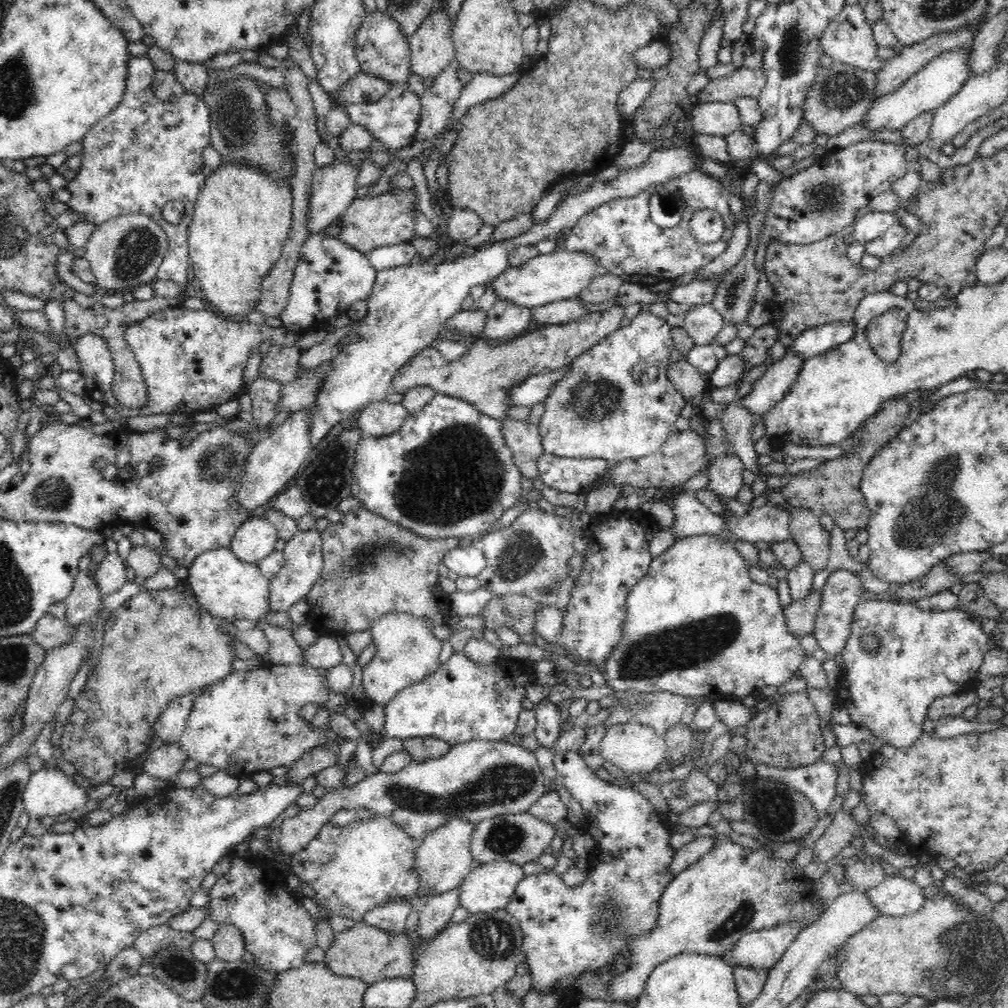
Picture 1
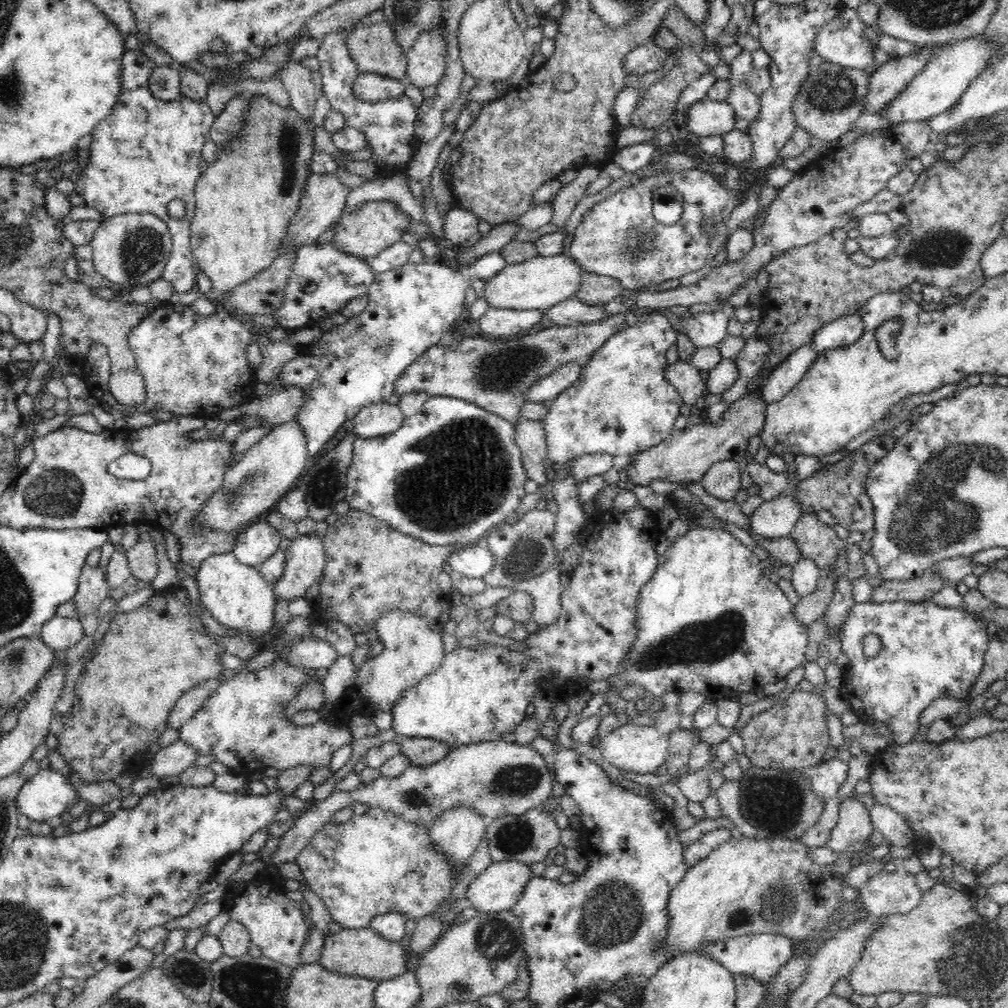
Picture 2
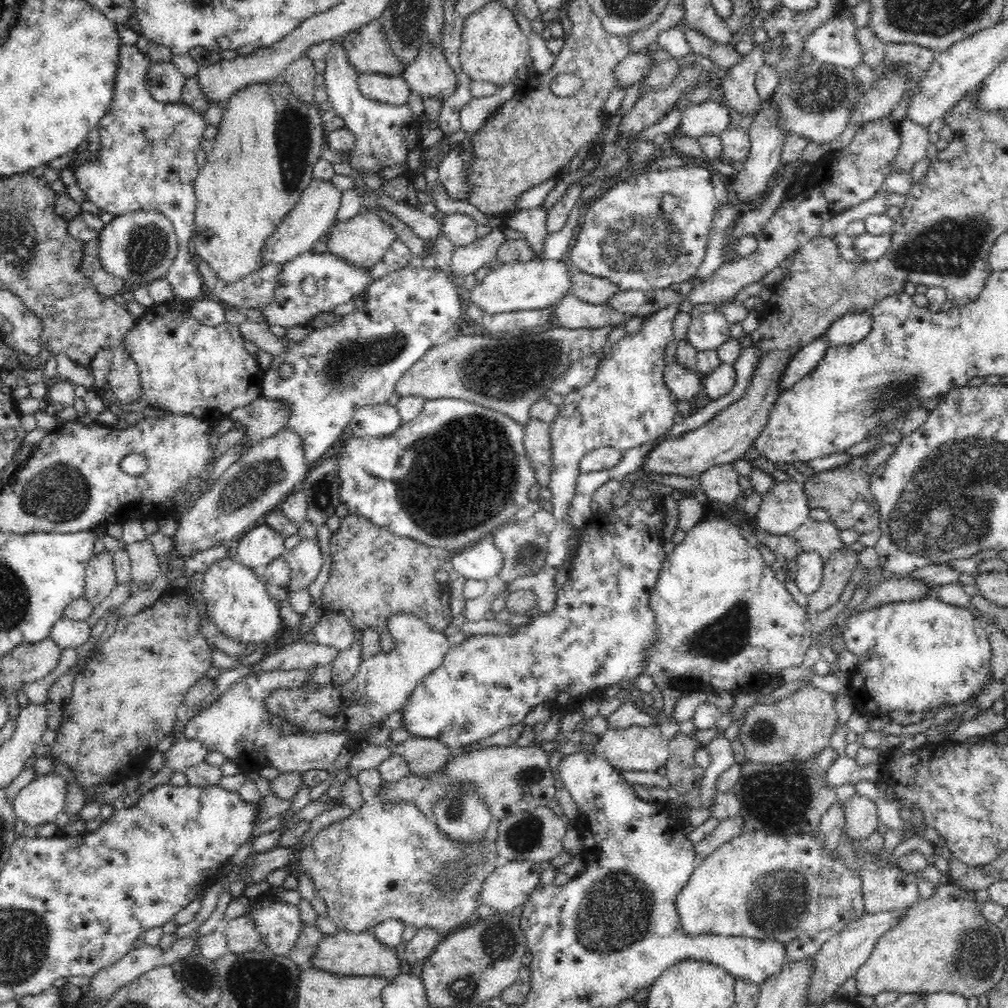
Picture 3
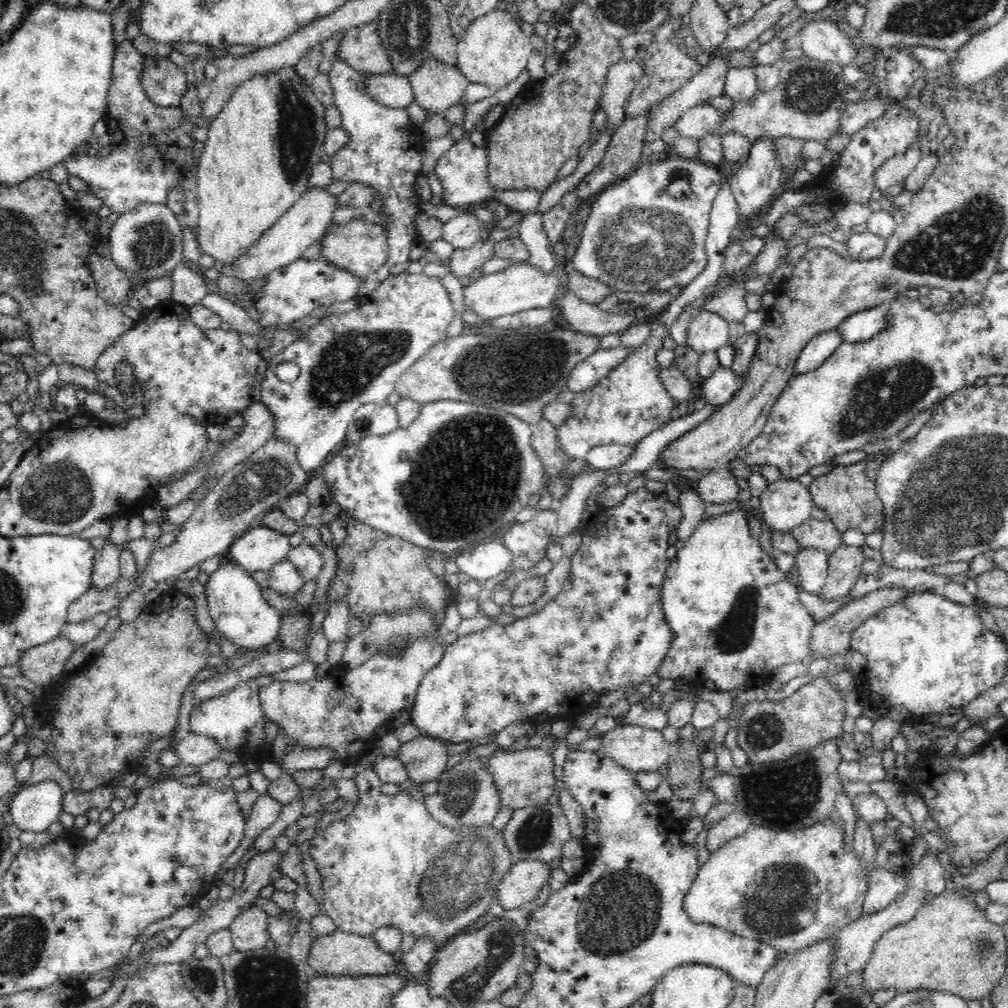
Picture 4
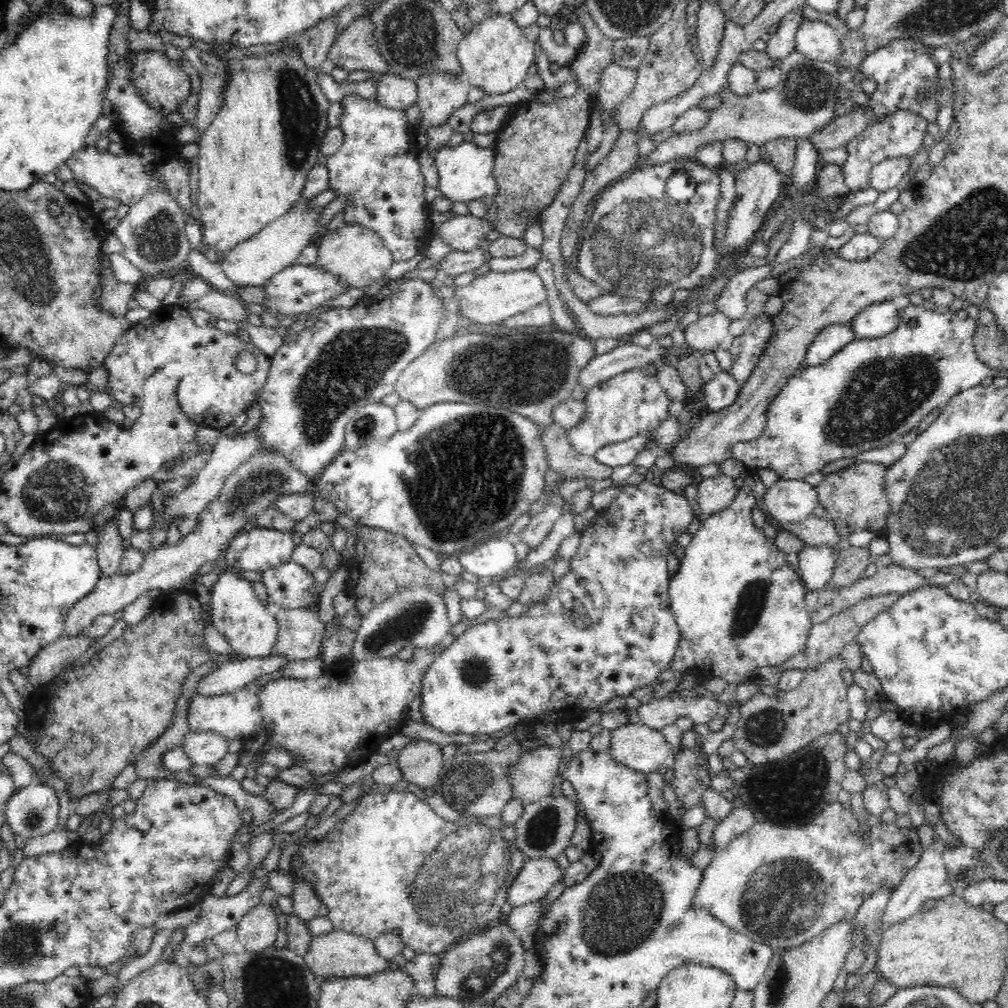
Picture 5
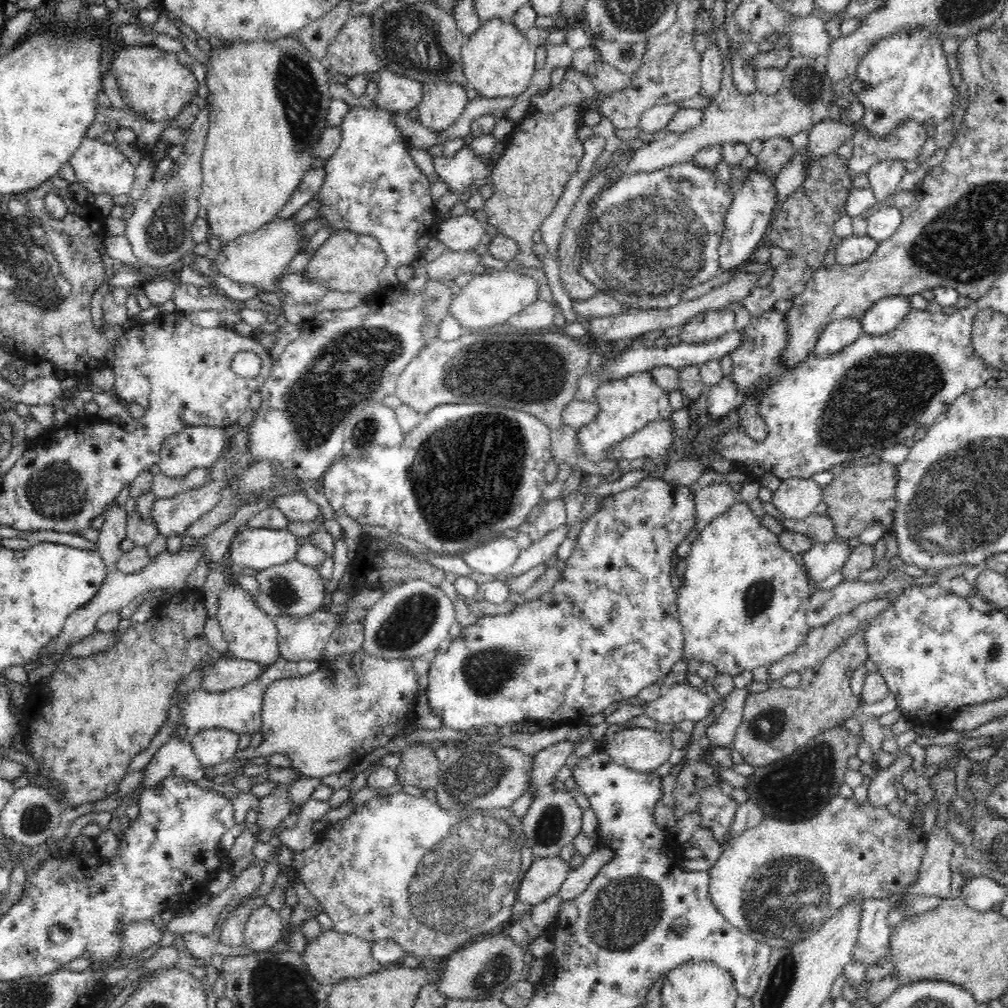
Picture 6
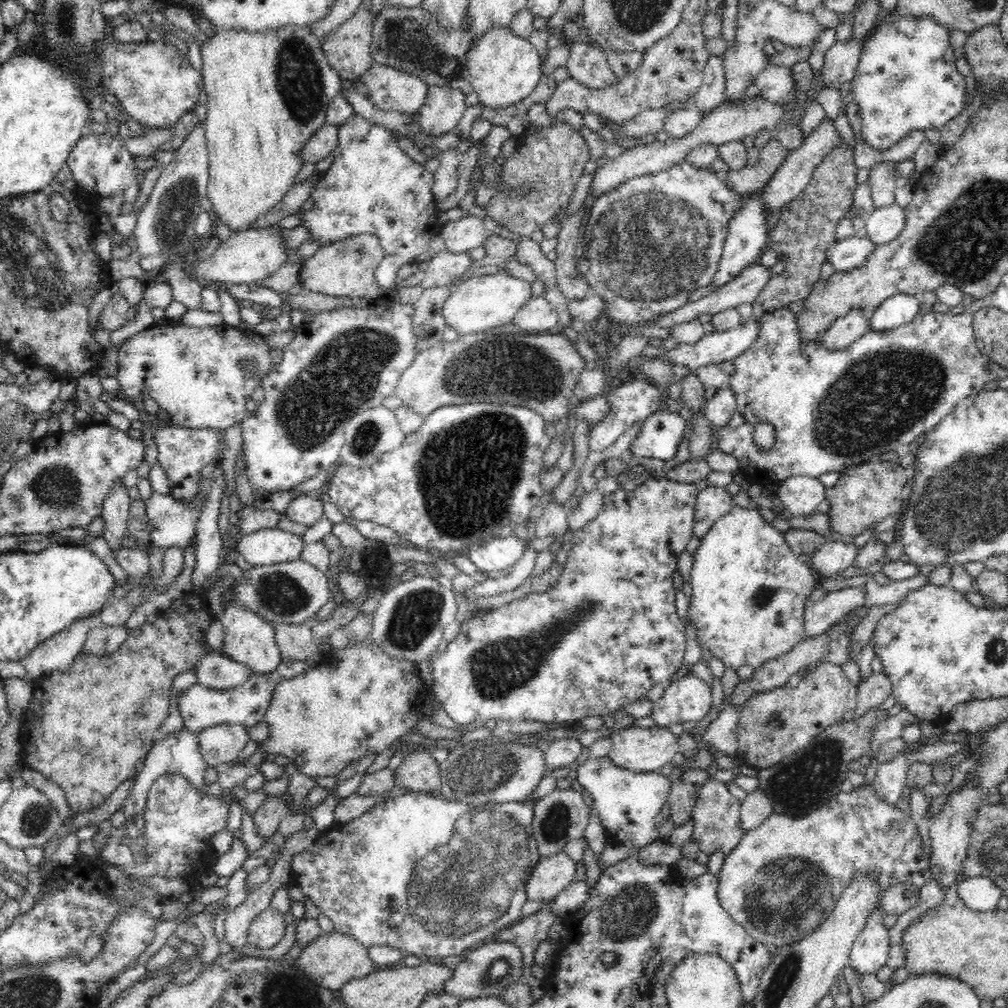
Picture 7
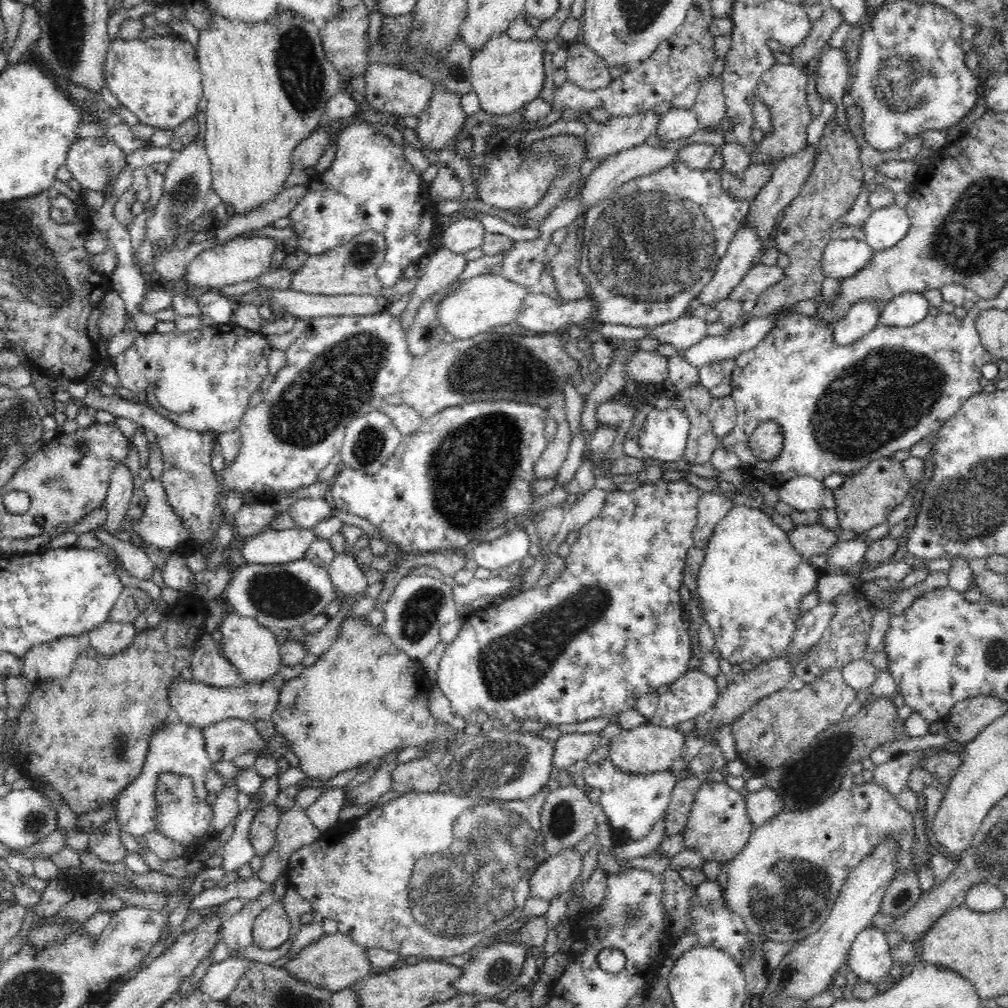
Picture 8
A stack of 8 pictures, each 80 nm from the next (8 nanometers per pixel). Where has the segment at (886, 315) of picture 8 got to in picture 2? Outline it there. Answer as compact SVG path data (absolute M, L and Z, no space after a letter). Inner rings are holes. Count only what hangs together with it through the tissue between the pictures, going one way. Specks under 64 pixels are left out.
M857 314L843 316L816 330L808 345L817 352L824 353L826 350L856 342L863 332L864 325Z

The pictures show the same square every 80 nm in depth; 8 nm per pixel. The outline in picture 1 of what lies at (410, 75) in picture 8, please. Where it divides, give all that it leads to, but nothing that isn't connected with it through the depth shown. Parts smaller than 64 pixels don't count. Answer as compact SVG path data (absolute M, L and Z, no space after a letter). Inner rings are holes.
M364 72L352 77L339 88L335 97L330 96L334 105L341 104L371 104L380 100L391 89L391 83Z

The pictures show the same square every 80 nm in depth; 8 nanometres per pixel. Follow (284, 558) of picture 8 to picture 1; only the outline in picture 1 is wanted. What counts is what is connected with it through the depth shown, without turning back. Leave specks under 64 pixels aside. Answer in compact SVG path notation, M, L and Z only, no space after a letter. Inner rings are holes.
M252 514L232 536L231 551L238 559L257 563L274 550L279 536L276 527L262 514Z

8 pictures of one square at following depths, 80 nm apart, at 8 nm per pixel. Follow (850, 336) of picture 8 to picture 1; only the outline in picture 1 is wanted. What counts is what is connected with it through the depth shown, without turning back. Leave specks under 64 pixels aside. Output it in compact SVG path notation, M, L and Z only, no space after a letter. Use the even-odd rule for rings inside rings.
M786 353L783 359L763 370L763 375L754 382L752 392L744 396L740 404L757 417L766 414L772 406L784 399L805 360L797 354Z

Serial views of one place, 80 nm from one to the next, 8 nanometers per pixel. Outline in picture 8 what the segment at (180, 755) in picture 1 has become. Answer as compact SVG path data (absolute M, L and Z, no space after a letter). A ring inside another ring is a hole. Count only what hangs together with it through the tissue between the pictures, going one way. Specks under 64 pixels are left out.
M225 719L203 729L206 750L212 764L222 760L233 761L236 756L254 750L261 754L268 740L254 724L241 719Z

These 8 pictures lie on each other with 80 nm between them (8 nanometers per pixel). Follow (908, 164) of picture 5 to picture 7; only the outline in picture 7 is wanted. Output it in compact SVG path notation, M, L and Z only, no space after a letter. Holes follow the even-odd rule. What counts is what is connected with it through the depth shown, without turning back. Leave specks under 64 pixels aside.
M882 162L872 168L869 177L874 208L890 206L895 203L895 191L901 184L897 174L897 163Z

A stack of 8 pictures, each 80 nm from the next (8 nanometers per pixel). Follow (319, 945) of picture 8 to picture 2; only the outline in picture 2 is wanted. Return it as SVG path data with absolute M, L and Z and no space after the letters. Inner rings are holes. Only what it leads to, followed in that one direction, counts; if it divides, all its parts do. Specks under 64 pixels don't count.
M370 926L359 929L343 928L336 934L330 933L325 939L318 962L330 972L385 981L407 972L408 957L408 953L399 940L390 941Z

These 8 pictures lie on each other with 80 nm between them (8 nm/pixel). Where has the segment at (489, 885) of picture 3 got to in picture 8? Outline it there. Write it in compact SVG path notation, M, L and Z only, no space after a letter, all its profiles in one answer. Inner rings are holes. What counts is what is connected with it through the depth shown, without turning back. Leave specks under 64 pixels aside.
M573 847L549 855L529 878L529 892L548 901L568 892L582 872L582 858Z

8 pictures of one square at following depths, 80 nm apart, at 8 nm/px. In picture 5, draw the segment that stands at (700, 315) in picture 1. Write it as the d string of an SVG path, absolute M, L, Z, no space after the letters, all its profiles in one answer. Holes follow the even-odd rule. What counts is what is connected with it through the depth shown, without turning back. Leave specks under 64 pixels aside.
M720 311L702 316L684 329L687 346L704 353L726 346L730 340L728 327L731 322Z

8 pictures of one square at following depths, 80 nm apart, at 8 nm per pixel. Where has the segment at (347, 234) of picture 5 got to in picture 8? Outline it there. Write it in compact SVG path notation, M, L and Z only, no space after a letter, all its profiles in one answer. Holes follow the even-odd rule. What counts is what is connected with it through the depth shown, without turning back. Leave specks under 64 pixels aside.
M376 231L362 232L353 240L324 254L309 256L308 260L295 272L290 289L313 295L364 295L383 294L383 286L377 277L377 270L386 258L388 243L384 235Z

